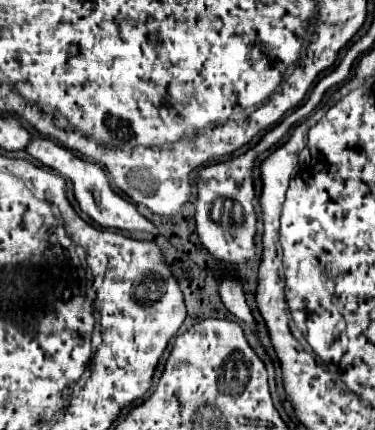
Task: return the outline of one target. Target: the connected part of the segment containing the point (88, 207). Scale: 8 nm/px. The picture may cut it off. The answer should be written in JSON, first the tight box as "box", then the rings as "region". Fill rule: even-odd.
{"box":[26,137,156,233],"region":[[[32,137],[32,141],[28,143],[26,151],[34,159],[42,161],[46,167],[50,167],[50,169],[58,171],[60,175],[72,179],[74,195],[76,195],[76,201],[78,201],[80,209],[88,217],[92,217],[98,225],[110,227],[110,229],[120,229],[120,231],[152,231],[152,233],[156,233],[156,227],[146,217],[142,217],[130,201],[126,201],[124,197],[120,197],[118,193],[112,191],[110,181],[108,181],[104,169],[98,163],[84,161],[84,159],[76,157],[72,151],[68,151],[66,147],[54,143],[52,139],[46,139],[46,137]]]}

